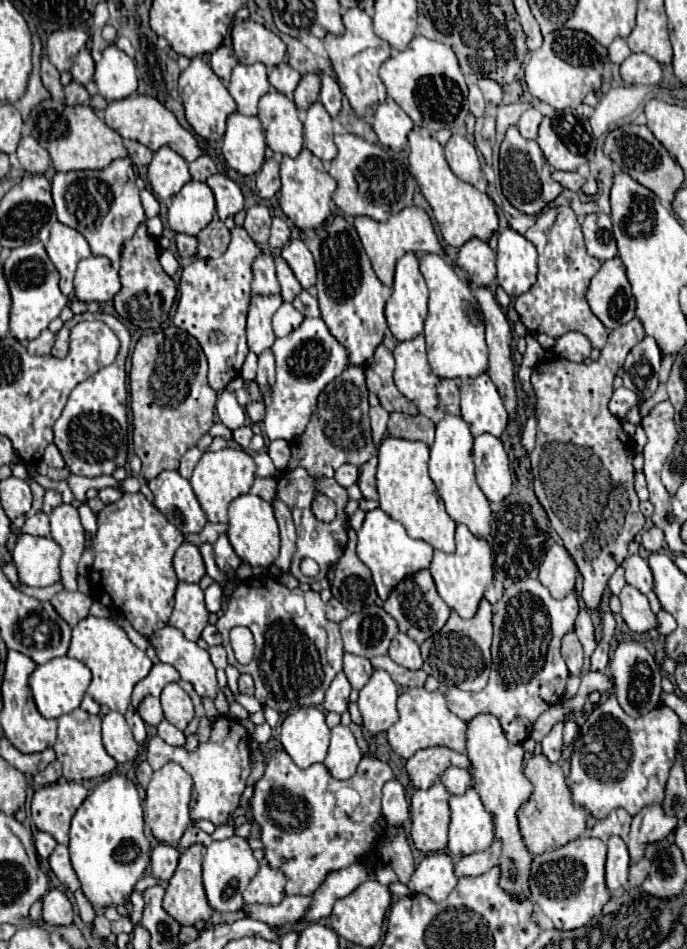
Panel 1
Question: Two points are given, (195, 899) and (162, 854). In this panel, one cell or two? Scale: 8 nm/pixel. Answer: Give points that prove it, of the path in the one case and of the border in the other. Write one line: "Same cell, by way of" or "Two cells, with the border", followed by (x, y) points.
Two cells, with the border (168, 882), (171, 880), (171, 877), (173, 877), (173, 875), (175, 874), (179, 862), (180, 852)

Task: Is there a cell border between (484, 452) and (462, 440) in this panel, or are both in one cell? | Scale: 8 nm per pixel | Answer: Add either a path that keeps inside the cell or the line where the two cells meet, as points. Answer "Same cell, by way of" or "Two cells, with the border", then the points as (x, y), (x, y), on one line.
Two cells, with the border (474, 438), (473, 455), (477, 483), (493, 506)

